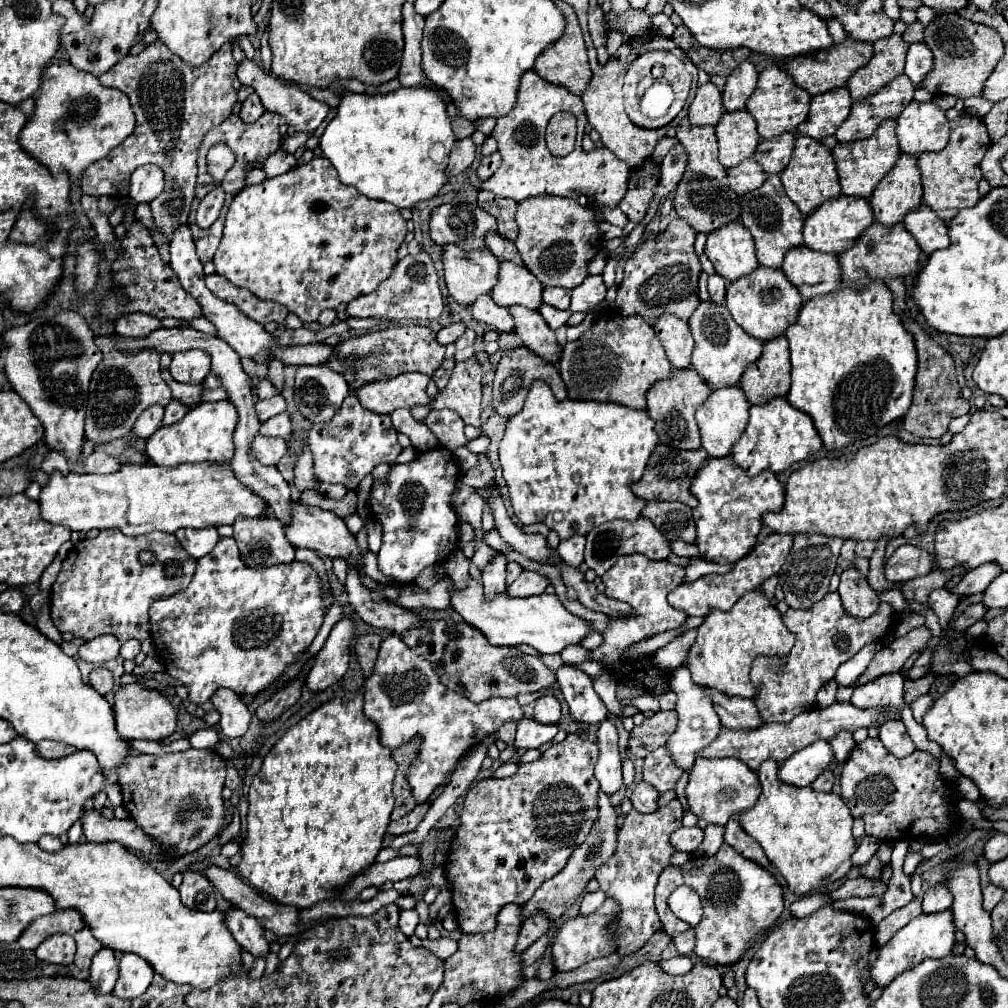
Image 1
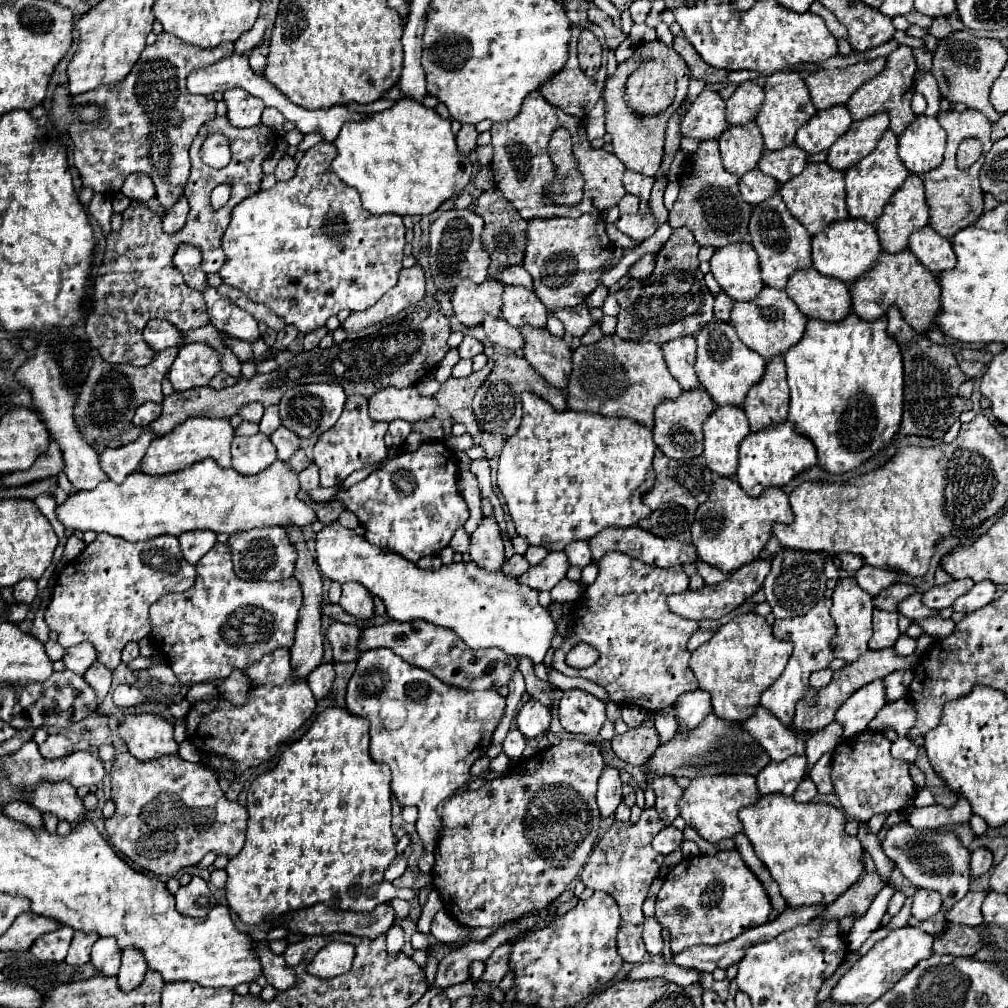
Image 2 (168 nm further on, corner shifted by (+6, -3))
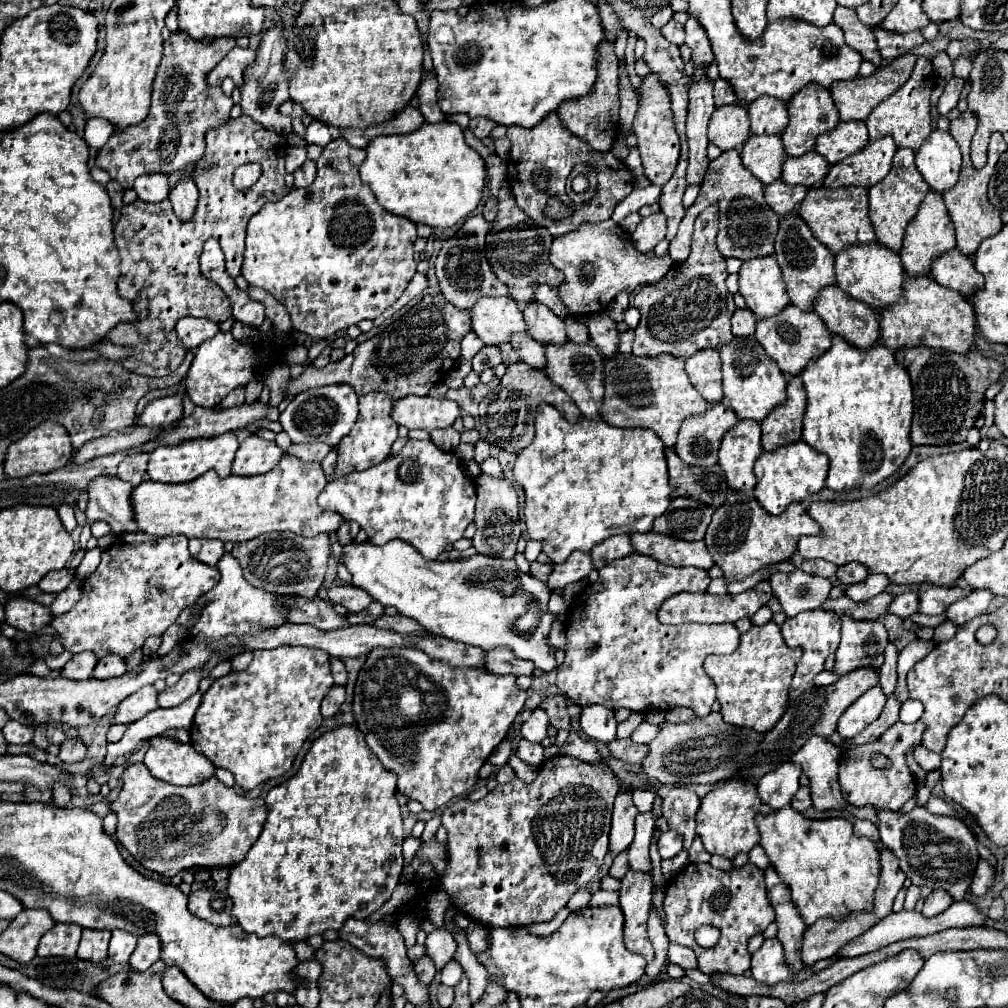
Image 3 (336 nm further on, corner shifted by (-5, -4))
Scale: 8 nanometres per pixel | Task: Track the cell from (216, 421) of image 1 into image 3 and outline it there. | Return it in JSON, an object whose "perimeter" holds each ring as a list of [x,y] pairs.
{"perimeter":[[[232,431],[218,435],[218,437],[202,437],[202,439],[188,439],[178,445],[160,445],[152,451],[150,463],[148,463],[148,475],[152,481],[162,483],[184,483],[194,481],[208,469],[216,469],[220,477],[228,477],[232,471],[234,455],[238,449],[238,439]]]}

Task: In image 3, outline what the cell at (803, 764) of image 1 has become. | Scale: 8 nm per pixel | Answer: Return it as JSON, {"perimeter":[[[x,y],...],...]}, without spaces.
{"perimeter":[[[782,763],[774,771],[766,773],[758,783],[758,793],[764,803],[768,803],[772,809],[780,809],[788,805],[798,791],[802,767],[794,763]]]}

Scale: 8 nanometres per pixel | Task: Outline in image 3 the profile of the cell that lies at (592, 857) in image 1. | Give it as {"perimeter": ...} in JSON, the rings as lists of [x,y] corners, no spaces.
{"perimeter":[[[452,959],[441,971],[441,982],[446,986],[455,987],[460,983],[462,975],[464,975],[462,965],[456,959]]]}

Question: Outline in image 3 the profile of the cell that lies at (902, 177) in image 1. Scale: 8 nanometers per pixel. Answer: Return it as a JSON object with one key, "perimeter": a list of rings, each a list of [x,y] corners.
{"perimeter":[[[930,189],[918,207],[918,213],[908,223],[906,233],[904,233],[904,241],[902,241],[902,249],[900,249],[900,259],[902,259],[904,271],[914,277],[926,275],[926,273],[930,273],[930,261],[936,255],[952,249],[952,247],[956,247],[956,239],[954,239],[954,227],[950,227],[950,215],[944,207],[942,195]]]}

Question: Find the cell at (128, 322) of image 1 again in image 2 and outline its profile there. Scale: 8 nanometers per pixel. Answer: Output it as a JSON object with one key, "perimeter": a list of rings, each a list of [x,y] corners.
{"perimeter":[[[151,320],[145,330],[143,330],[145,340],[149,342],[149,346],[153,346],[155,350],[165,350],[171,346],[183,346],[185,338],[183,332],[177,330],[171,322],[167,320]]]}

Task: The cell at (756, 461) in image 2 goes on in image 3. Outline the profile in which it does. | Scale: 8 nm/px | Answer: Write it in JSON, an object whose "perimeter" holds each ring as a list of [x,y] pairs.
{"perimeter":[[[796,441],[784,447],[776,447],[774,451],[762,451],[754,463],[754,473],[758,479],[754,497],[768,513],[780,515],[790,503],[802,501],[810,493],[816,493],[824,487],[824,479],[828,475],[828,457],[808,447],[808,443]]]}

